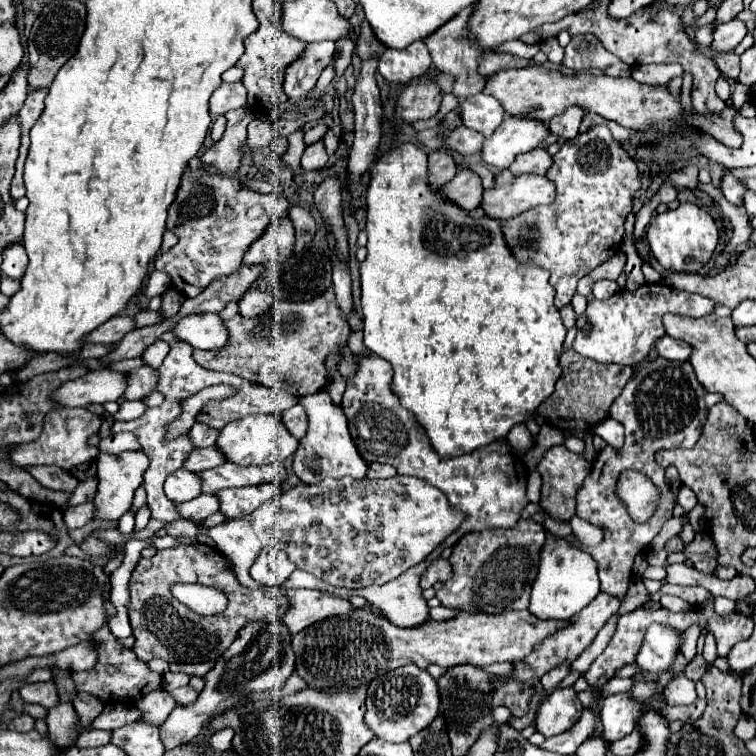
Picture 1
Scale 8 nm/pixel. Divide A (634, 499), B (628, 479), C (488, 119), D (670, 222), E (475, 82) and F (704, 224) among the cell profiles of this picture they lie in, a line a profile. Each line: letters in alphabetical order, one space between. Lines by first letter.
A B
C
D F
E

